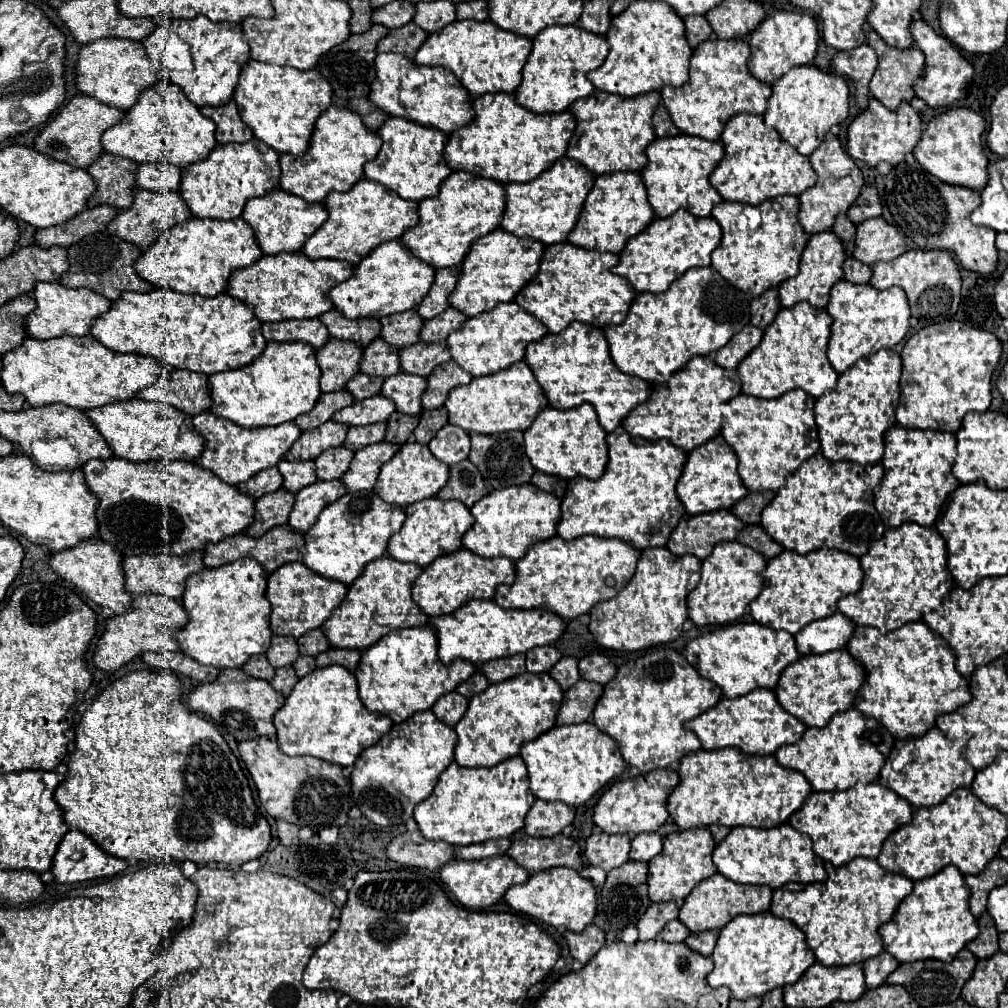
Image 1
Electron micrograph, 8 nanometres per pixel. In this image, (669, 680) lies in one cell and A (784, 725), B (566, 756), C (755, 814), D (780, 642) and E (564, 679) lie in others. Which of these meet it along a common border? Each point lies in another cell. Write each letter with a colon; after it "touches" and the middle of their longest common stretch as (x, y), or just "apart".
A: touches (695, 717)
B: touches (612, 738)
C: touches (685, 754)
D: touches (700, 675)
E: apart

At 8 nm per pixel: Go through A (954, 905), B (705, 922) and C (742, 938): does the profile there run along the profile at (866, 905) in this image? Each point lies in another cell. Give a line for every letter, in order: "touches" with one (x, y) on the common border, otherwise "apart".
A: touches (891, 916)
B: touches (770, 901)
C: touches (799, 929)

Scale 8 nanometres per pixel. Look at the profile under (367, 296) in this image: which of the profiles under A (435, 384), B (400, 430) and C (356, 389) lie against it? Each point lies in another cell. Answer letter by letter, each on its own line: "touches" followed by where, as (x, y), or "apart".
A: apart
B: apart
C: apart

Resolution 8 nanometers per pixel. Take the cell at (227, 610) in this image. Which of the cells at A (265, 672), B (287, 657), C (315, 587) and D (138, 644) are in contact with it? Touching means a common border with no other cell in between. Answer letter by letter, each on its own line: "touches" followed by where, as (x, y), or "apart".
A: touches (250, 657)
B: touches (269, 644)
C: touches (269, 605)
D: touches (182, 625)

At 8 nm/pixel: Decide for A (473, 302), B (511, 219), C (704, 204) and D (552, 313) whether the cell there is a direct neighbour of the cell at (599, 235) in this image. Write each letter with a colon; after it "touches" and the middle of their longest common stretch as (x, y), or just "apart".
A: apart
B: touches (581, 207)
C: touches (646, 195)
D: touches (591, 249)

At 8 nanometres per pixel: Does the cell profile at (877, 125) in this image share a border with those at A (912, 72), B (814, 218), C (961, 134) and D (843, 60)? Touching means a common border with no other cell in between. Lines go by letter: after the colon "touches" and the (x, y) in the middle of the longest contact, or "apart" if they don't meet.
A: touches (885, 105)
B: touches (850, 155)
C: touches (918, 139)
D: touches (867, 103)

